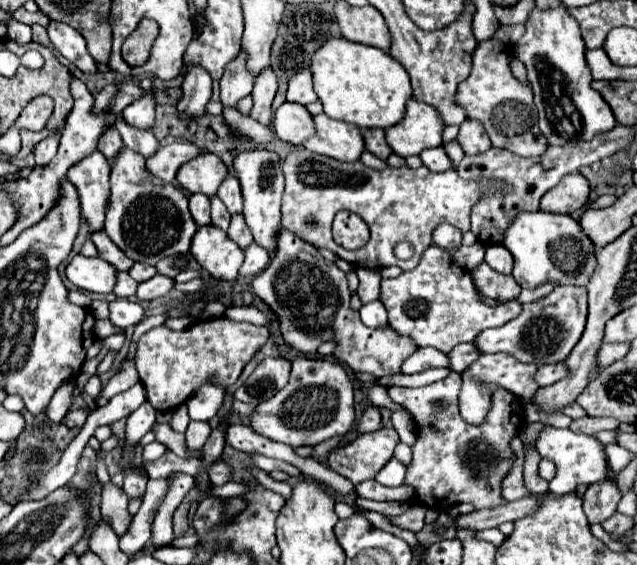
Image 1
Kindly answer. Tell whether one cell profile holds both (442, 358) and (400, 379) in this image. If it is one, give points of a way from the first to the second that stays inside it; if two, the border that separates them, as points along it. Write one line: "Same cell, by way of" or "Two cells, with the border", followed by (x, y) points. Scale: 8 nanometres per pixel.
Two cells, with the border (401, 373), (408, 375), (414, 371), (419, 370), (449, 368)

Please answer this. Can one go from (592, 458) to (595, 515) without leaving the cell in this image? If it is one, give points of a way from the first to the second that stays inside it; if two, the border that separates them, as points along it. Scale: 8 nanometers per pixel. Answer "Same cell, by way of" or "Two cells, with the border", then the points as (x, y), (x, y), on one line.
Two cells, with the border (587, 486), (593, 485), (594, 483), (600, 481), (605, 481), (606, 479), (613, 477)

